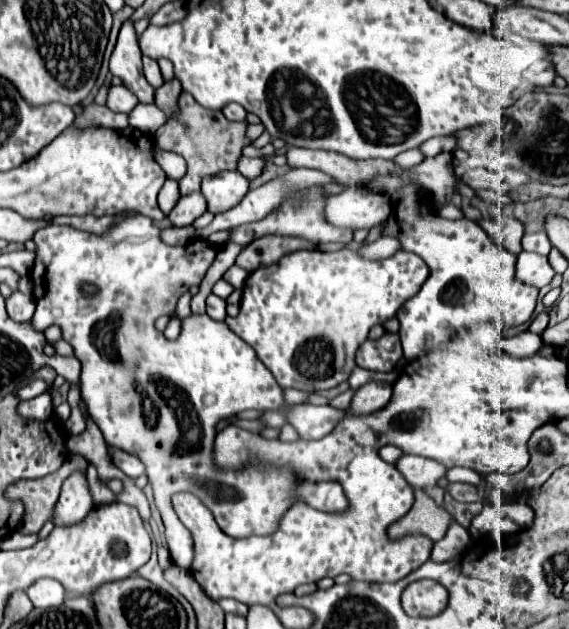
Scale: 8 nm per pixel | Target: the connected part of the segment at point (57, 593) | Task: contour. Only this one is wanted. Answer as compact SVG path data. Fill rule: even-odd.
M38 579L32 587L28 587L28 597L32 599L34 607L58 607L64 603L66 591L54 579Z

